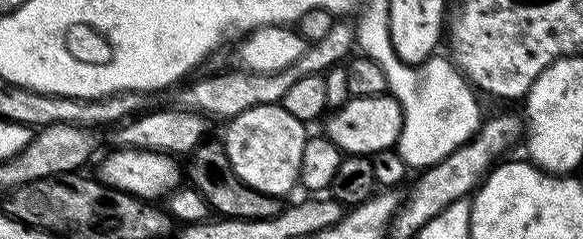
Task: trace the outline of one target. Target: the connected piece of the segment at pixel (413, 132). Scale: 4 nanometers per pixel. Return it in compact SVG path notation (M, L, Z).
M431 56L418 65L407 65L405 69L404 82L392 92L402 109L402 127L396 149L407 168L414 169L415 166L415 171L421 172L469 141L482 125L484 113L478 107L479 95L475 87L463 78L453 61L446 60L442 66L438 56Z

